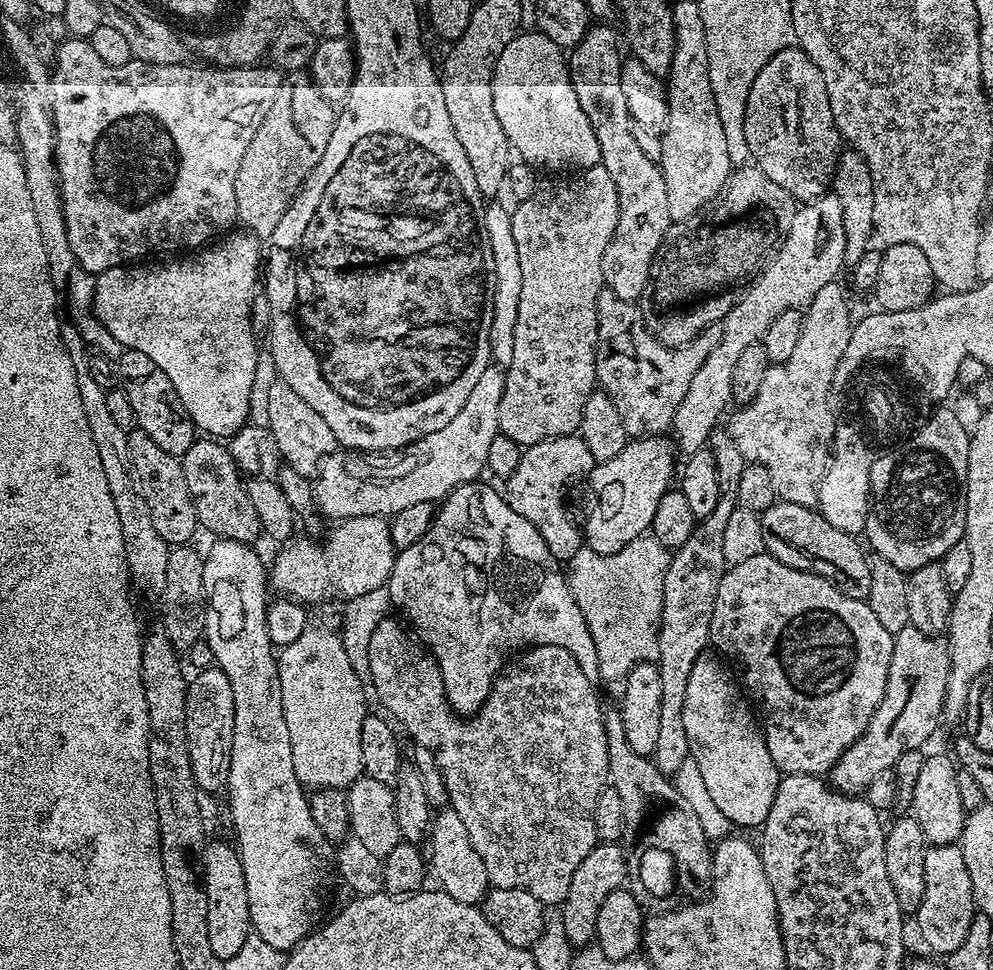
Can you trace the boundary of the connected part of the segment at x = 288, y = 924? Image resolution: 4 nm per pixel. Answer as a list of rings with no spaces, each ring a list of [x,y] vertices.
[[[237,540],[215,541],[209,552],[206,552],[204,559],[204,569],[202,578],[205,586],[205,602],[207,612],[205,614],[204,636],[208,641],[210,650],[214,650],[215,667],[225,672],[230,680],[231,689],[234,692],[234,742],[232,743],[232,753],[230,754],[230,770],[228,771],[228,812],[232,815],[232,828],[236,831],[234,847],[240,853],[242,862],[242,874],[246,874],[246,898],[250,898],[250,922],[252,932],[262,938],[270,947],[277,950],[291,950],[313,931],[317,923],[316,911],[320,908],[320,887],[324,884],[324,867],[329,867],[330,857],[333,855],[334,848],[331,843],[323,836],[322,831],[318,830],[317,823],[314,822],[313,815],[308,805],[309,793],[305,785],[301,784],[294,770],[294,750],[290,746],[290,730],[286,730],[286,714],[282,710],[282,682],[280,681],[280,666],[274,645],[270,642],[270,634],[266,630],[266,614],[270,603],[270,576],[266,571],[266,564],[260,561],[260,556],[255,552],[252,544],[243,544]]]

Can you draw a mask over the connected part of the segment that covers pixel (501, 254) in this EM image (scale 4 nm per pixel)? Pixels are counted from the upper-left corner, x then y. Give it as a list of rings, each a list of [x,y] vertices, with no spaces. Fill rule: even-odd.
[[[500,202],[489,203],[482,217],[484,239],[488,245],[488,254],[492,258],[492,317],[488,345],[491,348],[491,359],[497,365],[507,366],[514,352],[514,321],[518,318],[518,294],[522,290],[522,272],[518,266],[511,211],[496,203]]]

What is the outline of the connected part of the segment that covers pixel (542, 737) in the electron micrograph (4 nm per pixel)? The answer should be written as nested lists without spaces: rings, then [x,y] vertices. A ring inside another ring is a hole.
[[[385,618],[382,622],[378,622],[378,627],[374,629],[374,635],[370,638],[370,674],[372,675],[370,688],[376,691],[381,706],[385,708],[383,711],[401,729],[404,727],[413,736],[416,744],[425,745],[426,750],[435,752],[436,761],[442,770],[442,778],[446,782],[448,804],[466,825],[466,831],[470,834],[470,842],[474,842],[474,850],[478,850],[478,858],[482,858],[482,866],[486,866],[489,885],[494,888],[530,890],[530,894],[534,894],[534,898],[538,898],[546,906],[563,904],[570,890],[570,878],[574,878],[574,870],[578,870],[582,858],[586,858],[586,854],[590,854],[592,847],[598,843],[594,826],[594,802],[598,802],[598,794],[602,794],[602,790],[609,783],[608,735],[604,725],[605,709],[600,708],[600,696],[596,693],[597,685],[590,678],[586,678],[586,674],[582,674],[582,666],[578,666],[576,659],[566,650],[558,646],[538,646],[527,649],[523,654],[517,655],[515,659],[505,664],[496,676],[486,702],[475,716],[471,718],[457,716],[448,705],[448,699],[442,686],[442,674],[431,651],[399,619],[396,619],[397,621],[392,619]]]

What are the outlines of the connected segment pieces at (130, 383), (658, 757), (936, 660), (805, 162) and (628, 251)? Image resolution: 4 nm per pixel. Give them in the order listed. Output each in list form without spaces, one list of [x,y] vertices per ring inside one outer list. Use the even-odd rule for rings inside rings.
[[[123,349],[119,353],[120,361],[115,361],[115,375],[118,377],[118,386],[130,401],[134,410],[136,427],[141,428],[150,439],[166,454],[183,457],[186,450],[198,438],[198,429],[186,406],[182,406],[182,398],[178,398],[178,390],[174,390],[174,382],[166,378],[164,371],[159,368],[147,354],[138,350]]]
[[[727,427],[713,428],[711,434],[708,435],[707,447],[714,454],[714,466],[718,466],[718,502],[714,505],[711,514],[706,514],[706,518],[698,521],[690,538],[671,553],[662,594],[662,614],[660,615],[660,633],[658,634],[658,667],[662,678],[662,707],[658,725],[658,742],[654,745],[650,759],[656,765],[656,769],[669,778],[675,777],[678,766],[682,766],[682,762],[686,762],[686,758],[690,754],[686,726],[682,722],[682,706],[686,702],[686,685],[690,683],[690,670],[694,670],[694,662],[698,662],[700,657],[705,655],[710,644],[708,635],[710,634],[710,618],[714,614],[714,598],[718,594],[718,586],[726,571],[722,554],[722,537],[726,531],[730,514],[734,514],[734,510],[738,506],[738,482],[742,478],[742,470],[746,463],[742,450],[738,450],[738,446],[734,446],[734,438],[728,432]]]
[[[911,626],[895,633],[886,694],[874,710],[866,730],[832,765],[831,787],[845,794],[863,793],[870,786],[870,778],[882,774],[882,770],[895,768],[905,750],[923,749],[924,743],[935,734],[936,727],[941,727],[949,674],[948,645],[943,639],[922,634],[922,630]]]
[[[789,46],[782,49],[774,54],[774,58],[770,58],[770,62],[766,62],[766,66],[762,66],[762,70],[758,70],[758,78],[754,78],[754,86],[750,86],[746,102],[744,129],[748,154],[755,167],[760,168],[766,178],[778,182],[778,186],[782,186],[782,190],[789,192],[797,201],[816,200],[829,191],[830,177],[836,167],[842,137],[830,110],[826,82],[822,82],[818,66],[814,66],[814,62],[801,48]]]
[[[608,22],[593,23],[582,42],[567,53],[566,63],[574,94],[578,94],[578,102],[582,102],[582,110],[586,110],[590,126],[594,126],[603,166],[610,170],[618,190],[618,226],[606,246],[606,254],[602,254],[604,288],[618,294],[618,298],[636,302],[644,295],[652,259],[669,235],[668,224],[673,223],[670,206],[666,206],[666,182],[659,163],[642,154],[632,129],[632,115],[622,94],[622,55],[616,49],[615,30]]]

